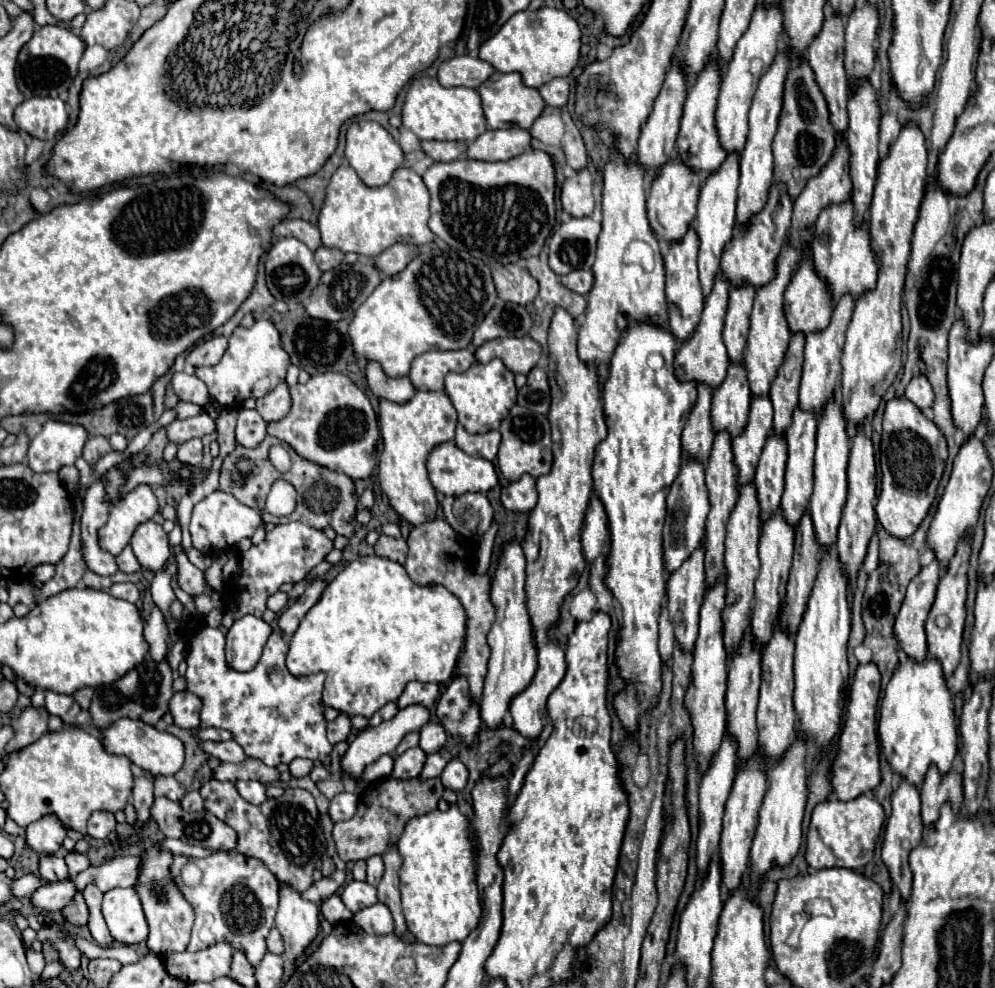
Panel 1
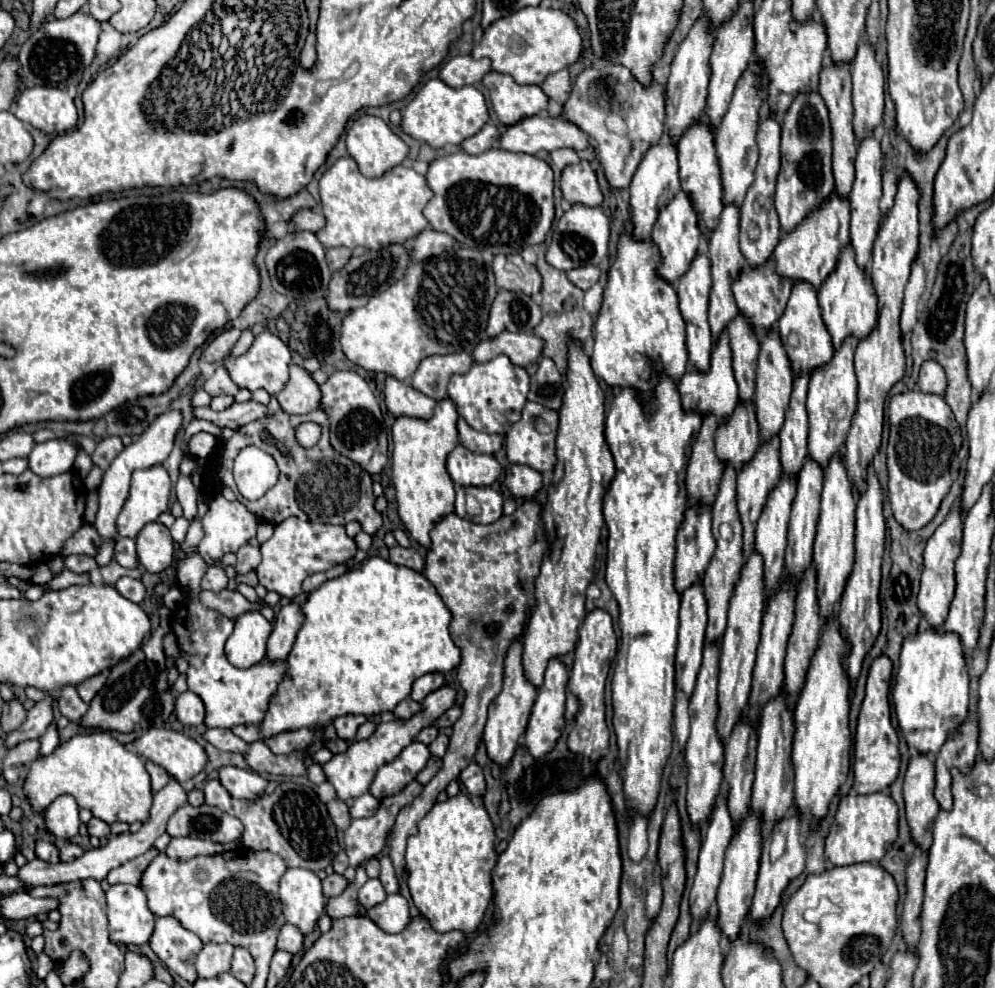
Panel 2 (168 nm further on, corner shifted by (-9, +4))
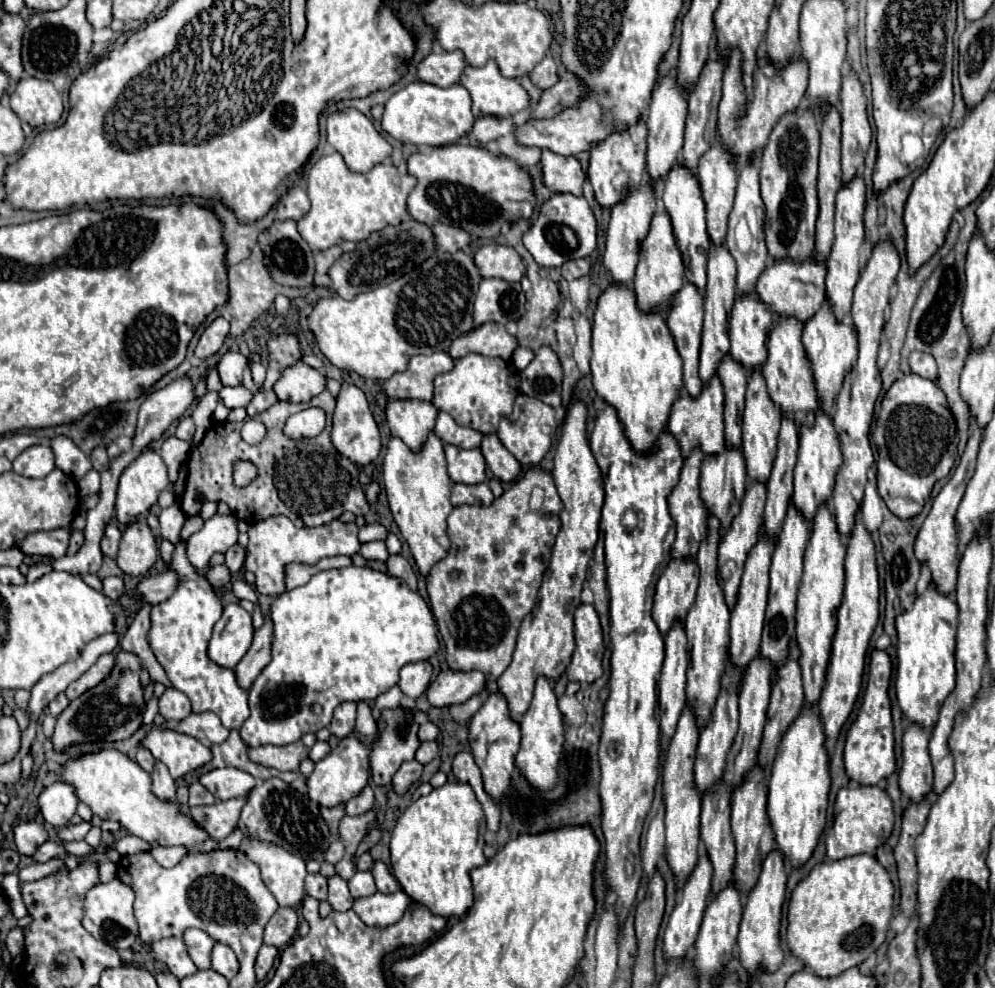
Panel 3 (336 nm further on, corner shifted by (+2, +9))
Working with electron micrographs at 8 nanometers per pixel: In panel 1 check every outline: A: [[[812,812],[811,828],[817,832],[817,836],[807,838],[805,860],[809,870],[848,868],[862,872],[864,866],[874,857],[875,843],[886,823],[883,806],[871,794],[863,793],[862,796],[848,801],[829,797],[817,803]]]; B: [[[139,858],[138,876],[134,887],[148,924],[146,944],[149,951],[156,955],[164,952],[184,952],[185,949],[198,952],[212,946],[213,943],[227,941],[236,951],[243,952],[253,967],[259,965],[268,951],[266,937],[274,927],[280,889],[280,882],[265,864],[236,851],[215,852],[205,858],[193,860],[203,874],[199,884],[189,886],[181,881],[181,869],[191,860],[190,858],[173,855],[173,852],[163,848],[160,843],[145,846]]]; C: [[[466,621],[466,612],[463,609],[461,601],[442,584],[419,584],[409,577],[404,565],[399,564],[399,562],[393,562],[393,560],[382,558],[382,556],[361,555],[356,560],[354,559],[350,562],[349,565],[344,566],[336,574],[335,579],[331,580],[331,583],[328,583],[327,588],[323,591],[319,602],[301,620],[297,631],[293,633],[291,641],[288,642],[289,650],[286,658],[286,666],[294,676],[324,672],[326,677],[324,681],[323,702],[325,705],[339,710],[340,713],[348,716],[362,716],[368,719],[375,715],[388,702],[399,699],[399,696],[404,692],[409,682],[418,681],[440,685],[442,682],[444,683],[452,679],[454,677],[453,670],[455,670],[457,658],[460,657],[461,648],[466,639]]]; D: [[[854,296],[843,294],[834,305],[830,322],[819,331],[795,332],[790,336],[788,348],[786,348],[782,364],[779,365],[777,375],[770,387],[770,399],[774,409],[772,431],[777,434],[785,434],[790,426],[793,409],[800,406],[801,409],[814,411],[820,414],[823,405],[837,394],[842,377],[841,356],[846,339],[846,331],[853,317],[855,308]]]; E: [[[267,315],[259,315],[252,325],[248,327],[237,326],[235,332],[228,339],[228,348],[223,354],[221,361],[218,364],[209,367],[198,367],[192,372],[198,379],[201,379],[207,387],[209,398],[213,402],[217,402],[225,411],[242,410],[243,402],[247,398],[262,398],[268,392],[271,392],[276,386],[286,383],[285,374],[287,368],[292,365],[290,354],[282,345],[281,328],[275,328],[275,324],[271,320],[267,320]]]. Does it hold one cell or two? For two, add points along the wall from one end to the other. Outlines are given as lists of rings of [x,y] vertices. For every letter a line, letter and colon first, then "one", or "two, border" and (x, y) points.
A: one
B: two, border (174, 855), (170, 867), (172, 877), (194, 910), (193, 925), (186, 948)
C: one
D: two, border (806, 335), (797, 397), (798, 404)
E: one

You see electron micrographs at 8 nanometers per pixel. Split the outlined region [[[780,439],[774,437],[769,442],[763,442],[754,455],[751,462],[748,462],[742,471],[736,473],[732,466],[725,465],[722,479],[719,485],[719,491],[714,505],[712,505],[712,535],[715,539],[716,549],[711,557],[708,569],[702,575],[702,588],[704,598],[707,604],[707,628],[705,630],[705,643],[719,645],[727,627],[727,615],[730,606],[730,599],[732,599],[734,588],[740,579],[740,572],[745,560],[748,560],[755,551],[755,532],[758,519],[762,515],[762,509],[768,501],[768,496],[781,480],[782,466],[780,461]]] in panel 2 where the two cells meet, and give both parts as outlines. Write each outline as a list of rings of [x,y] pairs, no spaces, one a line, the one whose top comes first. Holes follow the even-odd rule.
[[[774,437],[769,442],[763,442],[754,455],[751,462],[748,462],[742,471],[737,473],[736,502],[739,520],[743,527],[743,561],[748,560],[755,551],[755,532],[758,519],[762,515],[762,509],[768,501],[768,496],[781,480],[782,466],[780,461],[780,439]]]
[[[725,465],[719,491],[712,505],[712,535],[716,549],[711,557],[708,569],[702,575],[702,588],[707,604],[707,628],[705,643],[719,645],[727,627],[727,615],[734,588],[740,579],[743,561],[743,527],[739,520],[737,502],[737,473],[732,466]]]

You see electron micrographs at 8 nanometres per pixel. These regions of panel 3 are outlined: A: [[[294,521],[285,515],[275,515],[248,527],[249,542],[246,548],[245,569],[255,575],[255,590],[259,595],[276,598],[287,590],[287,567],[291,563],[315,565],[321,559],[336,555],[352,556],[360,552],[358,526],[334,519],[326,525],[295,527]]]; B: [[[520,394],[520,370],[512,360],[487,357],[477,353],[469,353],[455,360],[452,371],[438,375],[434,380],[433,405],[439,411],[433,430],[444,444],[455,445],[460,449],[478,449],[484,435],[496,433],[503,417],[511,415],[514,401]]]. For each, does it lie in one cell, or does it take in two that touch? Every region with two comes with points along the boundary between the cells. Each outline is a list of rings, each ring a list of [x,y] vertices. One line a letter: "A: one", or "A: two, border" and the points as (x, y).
A: one
B: two, border (439, 412), (444, 410), (459, 424), (475, 428), (483, 435)

